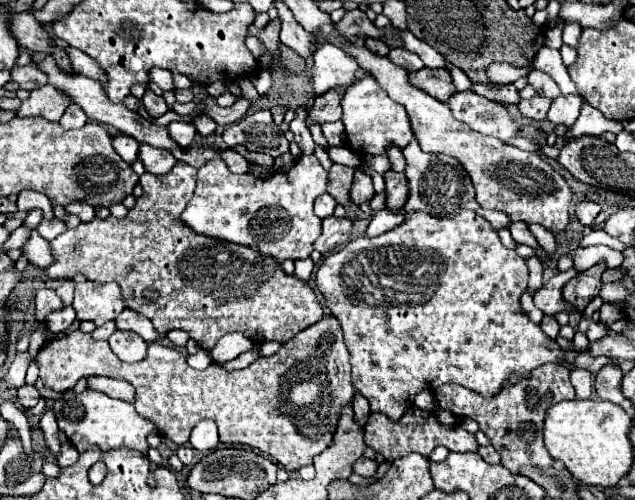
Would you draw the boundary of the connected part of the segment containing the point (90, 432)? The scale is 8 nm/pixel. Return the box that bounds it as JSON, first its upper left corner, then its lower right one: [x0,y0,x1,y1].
[52,377,156,455]

